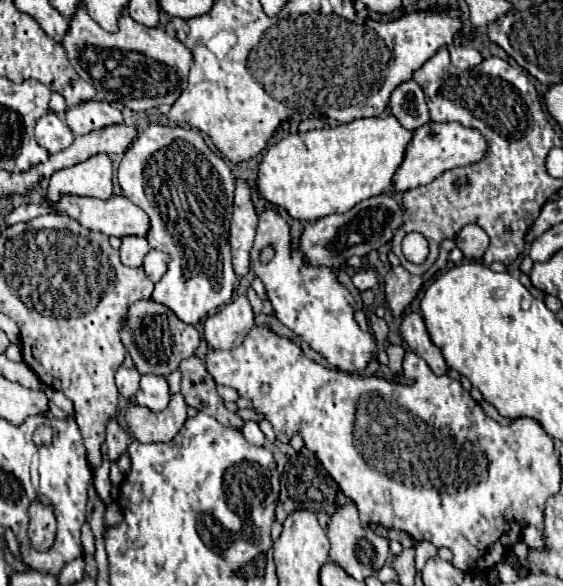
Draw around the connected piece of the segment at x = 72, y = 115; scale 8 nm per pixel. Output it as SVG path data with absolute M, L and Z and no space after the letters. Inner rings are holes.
M97 99L79 103L67 109L65 113L65 123L75 135L87 135L95 129L115 125L121 121L123 121L121 109L117 109L115 105L107 101L97 101Z

